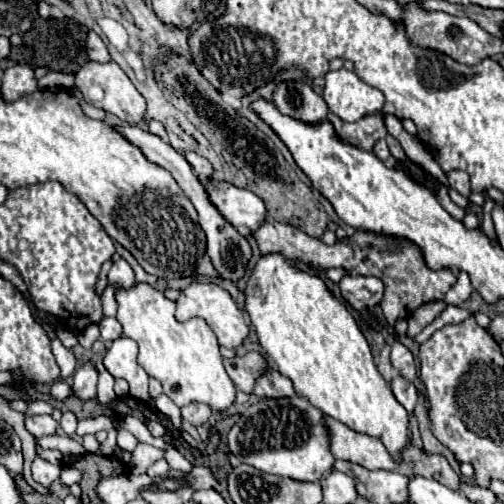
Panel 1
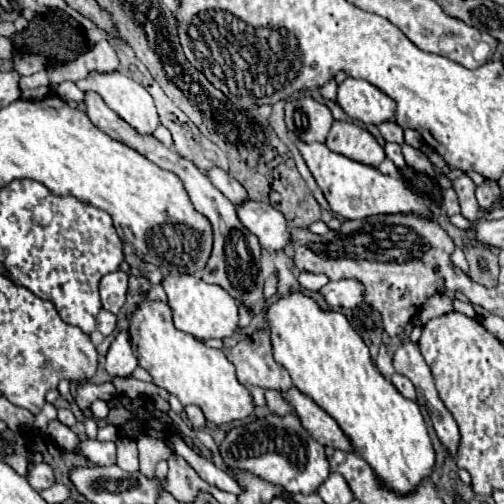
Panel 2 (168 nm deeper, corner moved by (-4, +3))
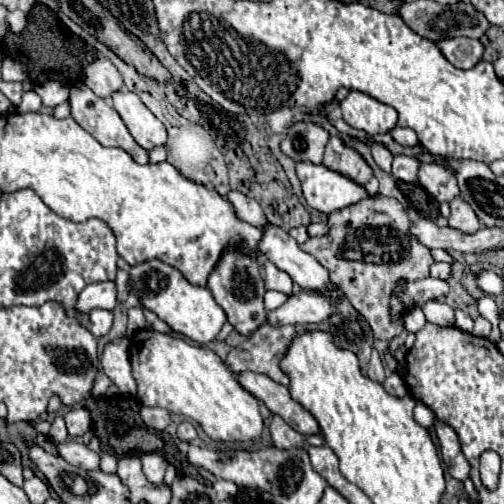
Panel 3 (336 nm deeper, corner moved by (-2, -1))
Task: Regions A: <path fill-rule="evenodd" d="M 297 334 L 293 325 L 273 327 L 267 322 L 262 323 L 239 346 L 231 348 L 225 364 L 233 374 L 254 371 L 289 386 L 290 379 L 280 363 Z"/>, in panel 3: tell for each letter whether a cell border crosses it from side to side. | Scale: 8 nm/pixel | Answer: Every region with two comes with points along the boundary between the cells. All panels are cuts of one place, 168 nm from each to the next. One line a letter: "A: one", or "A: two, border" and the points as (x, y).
A: one

